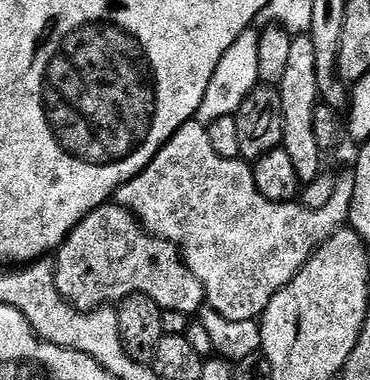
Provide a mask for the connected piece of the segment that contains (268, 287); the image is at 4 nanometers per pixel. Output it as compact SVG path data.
M196 122L183 125L183 127L157 151L155 158L150 164L147 165L138 176L128 180L125 185L117 191L115 200L121 207L129 209L129 211L136 216L138 222L140 222L146 232L149 232L152 236L157 236L161 240L167 241L169 245L177 249L181 259L185 261L185 265L195 274L195 278L199 278L199 282L205 291L205 299L208 307L214 308L219 314L223 314L223 318L231 318L232 320L257 320L258 317L264 313L265 307L271 302L274 294L276 294L280 288L285 288L293 281L297 271L313 257L313 253L316 252L317 247L323 242L330 240L335 233L341 228L346 227L347 224L347 222L339 222L339 226L335 226L335 220L333 220L333 222L327 222L327 216L313 216L311 209L305 207L301 202L276 204L267 198L263 198L263 194L259 194L259 186L255 186L252 167L240 158L228 160L220 156L211 142L208 127Z

